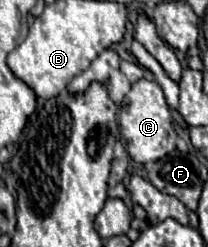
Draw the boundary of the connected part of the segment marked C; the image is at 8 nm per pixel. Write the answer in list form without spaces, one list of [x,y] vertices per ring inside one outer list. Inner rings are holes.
[[[140,79],[132,85],[128,95],[122,101],[122,113],[120,113],[120,135],[126,141],[126,149],[130,157],[136,163],[150,163],[156,159],[162,159],[170,151],[176,149],[176,131],[170,117],[170,109],[166,103],[166,97],[156,81]]]

